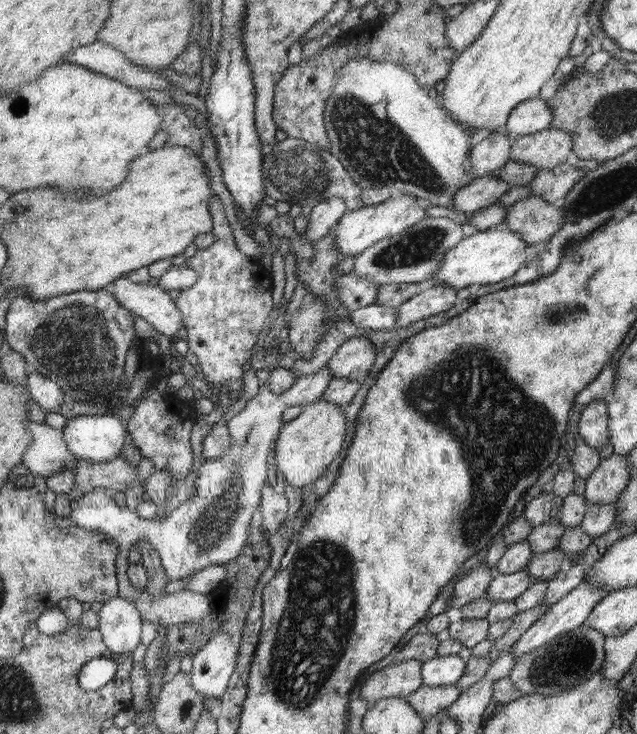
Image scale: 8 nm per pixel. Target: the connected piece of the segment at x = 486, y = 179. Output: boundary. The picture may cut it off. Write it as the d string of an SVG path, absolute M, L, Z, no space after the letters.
M494 174L472 179L456 196L452 197L453 208L462 210L470 217L476 211L497 204L497 200L510 190L510 184L496 179Z

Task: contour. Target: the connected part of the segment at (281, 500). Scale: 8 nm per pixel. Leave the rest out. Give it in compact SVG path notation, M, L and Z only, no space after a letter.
M271 485L263 488L263 507L259 515L262 520L261 528L267 534L274 534L280 530L287 518L288 499L285 494L279 494Z

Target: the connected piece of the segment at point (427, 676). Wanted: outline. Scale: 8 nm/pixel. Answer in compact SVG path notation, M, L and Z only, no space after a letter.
M437 656L423 663L423 684L446 686L455 684L466 672L466 662L458 656Z

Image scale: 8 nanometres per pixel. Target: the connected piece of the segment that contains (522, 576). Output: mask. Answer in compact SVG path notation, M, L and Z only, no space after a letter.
M522 570L514 574L499 573L493 578L489 584L488 594L492 602L514 601L521 596L536 582L536 578L532 578L528 571Z

